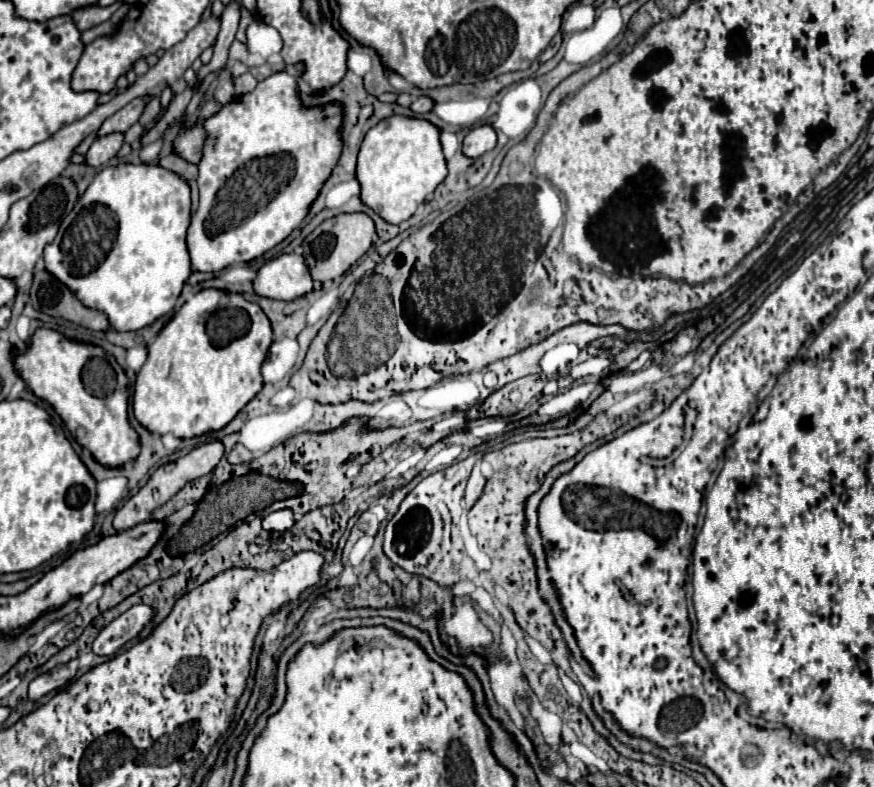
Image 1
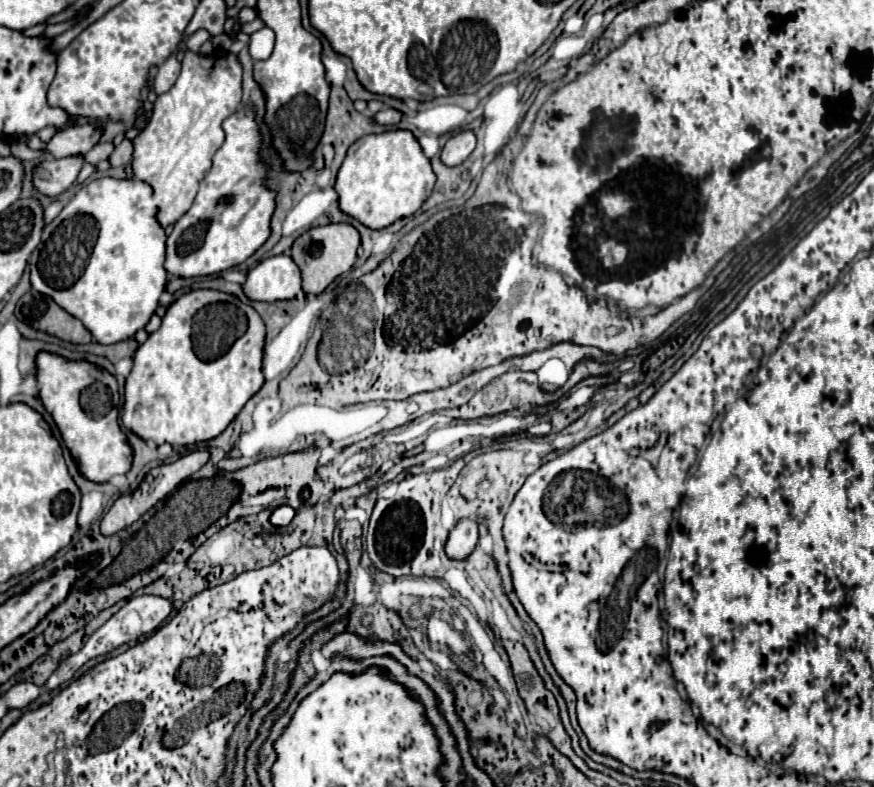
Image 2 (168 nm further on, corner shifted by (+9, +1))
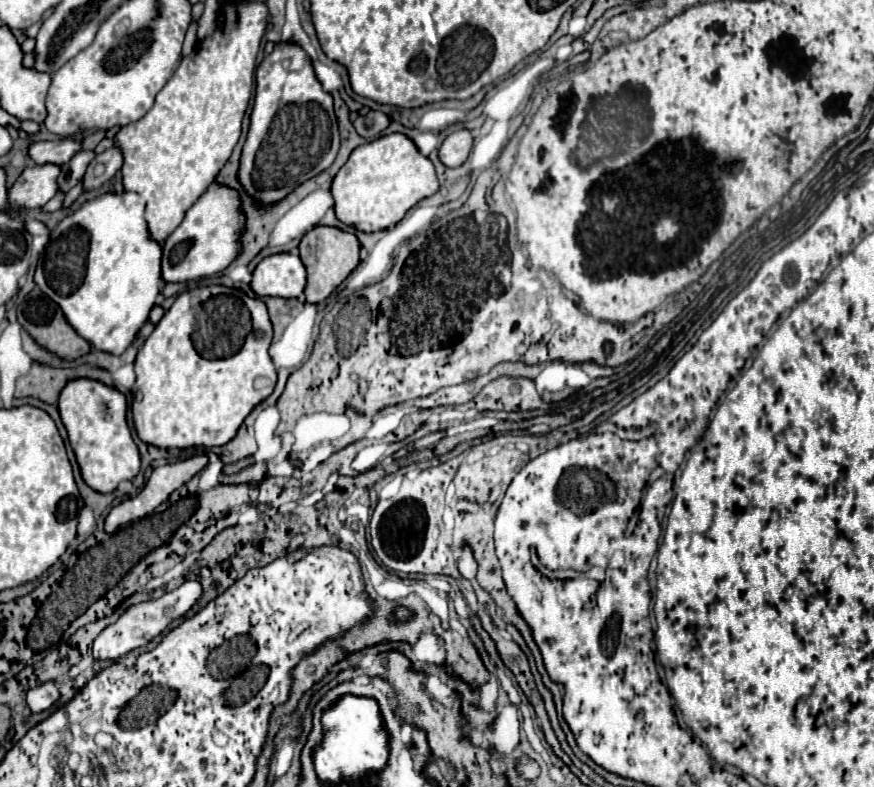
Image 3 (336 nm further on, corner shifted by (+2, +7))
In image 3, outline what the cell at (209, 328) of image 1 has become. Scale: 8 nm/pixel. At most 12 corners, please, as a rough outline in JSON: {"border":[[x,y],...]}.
{"border":[[181,293],[135,359],[139,439],[231,441],[273,393],[267,307]]}

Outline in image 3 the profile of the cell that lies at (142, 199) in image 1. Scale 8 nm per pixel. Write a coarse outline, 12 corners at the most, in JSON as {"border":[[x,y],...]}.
{"border":[[139,193],[85,201],[35,283],[123,353],[161,291]]}

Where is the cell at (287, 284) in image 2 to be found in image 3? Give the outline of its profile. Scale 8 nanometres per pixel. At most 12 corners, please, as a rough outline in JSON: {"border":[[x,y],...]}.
{"border":[[293,253],[255,267],[257,295],[299,297],[305,265]]}

